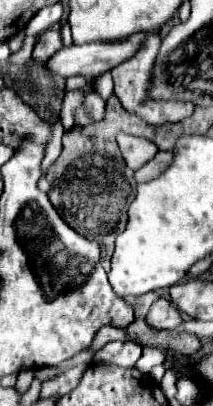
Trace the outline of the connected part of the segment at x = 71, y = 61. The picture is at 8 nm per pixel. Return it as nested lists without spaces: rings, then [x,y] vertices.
[[[137,33],[115,43],[87,43],[81,47],[79,45],[63,47],[45,63],[45,67],[51,73],[65,79],[71,75],[81,75],[85,79],[91,79],[135,55],[145,35],[147,33]]]

